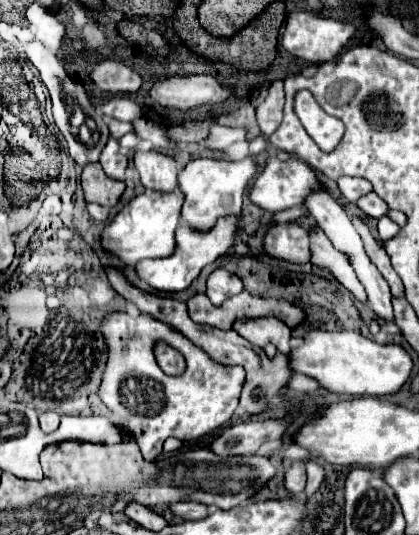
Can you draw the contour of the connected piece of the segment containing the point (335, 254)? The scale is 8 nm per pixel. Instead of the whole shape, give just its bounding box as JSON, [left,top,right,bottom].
[311,226,367,302]

